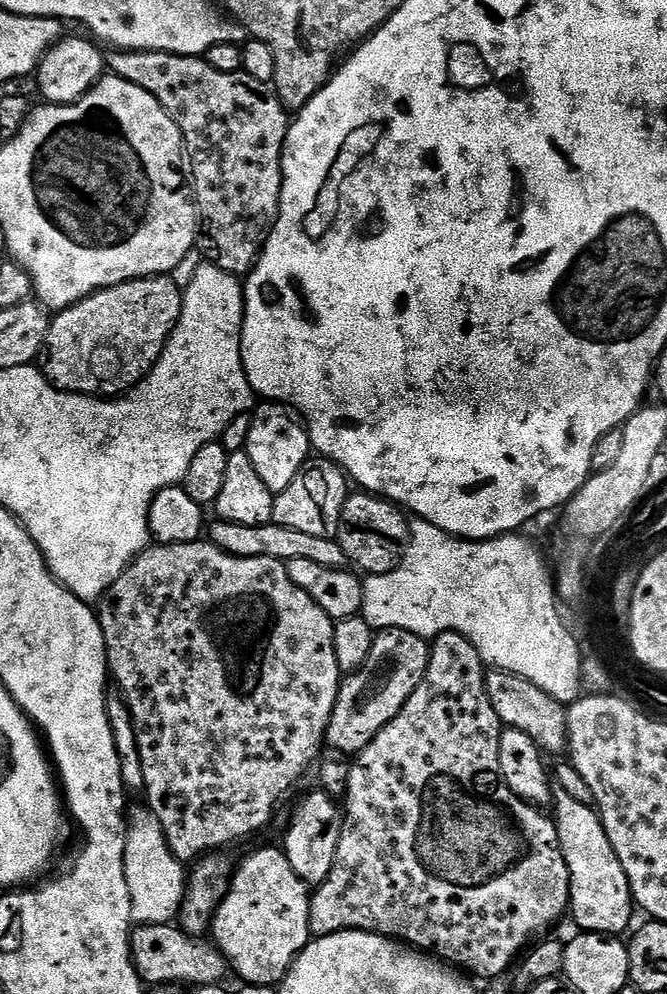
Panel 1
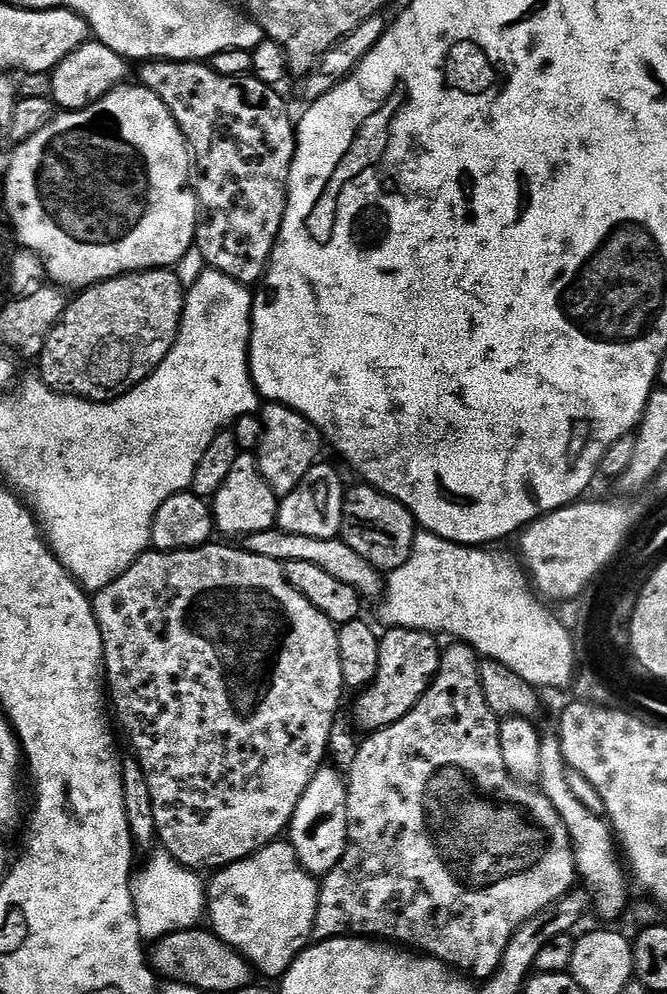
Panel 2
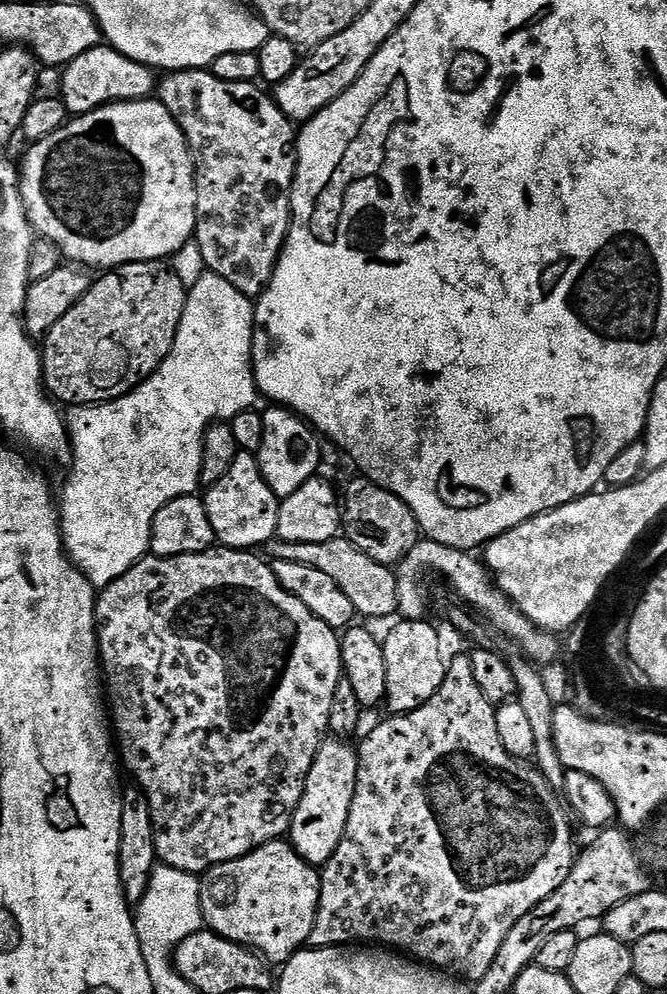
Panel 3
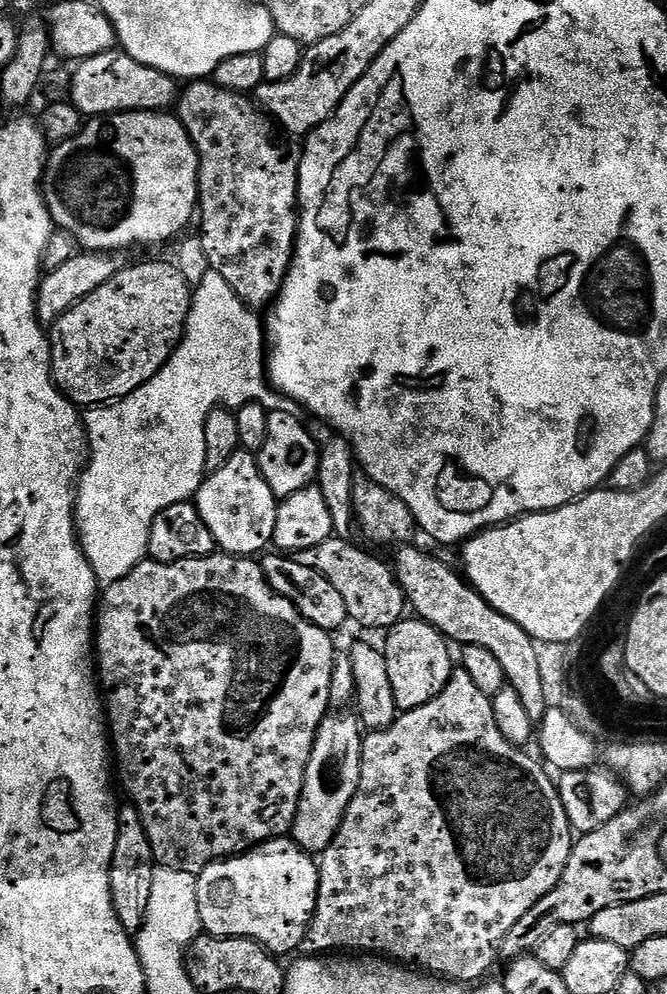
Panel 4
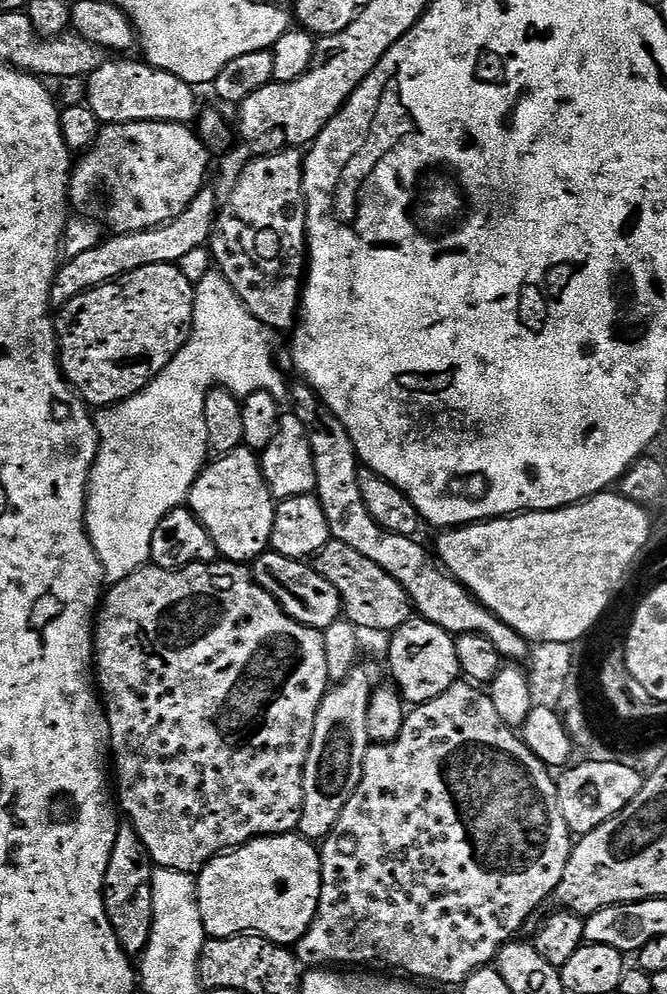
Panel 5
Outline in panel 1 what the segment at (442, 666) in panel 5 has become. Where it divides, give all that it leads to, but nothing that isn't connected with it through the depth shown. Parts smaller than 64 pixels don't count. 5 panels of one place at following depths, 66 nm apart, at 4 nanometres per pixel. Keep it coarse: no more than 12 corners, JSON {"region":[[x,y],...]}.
{"region":[[381,631],[341,679],[327,747],[355,754],[422,682],[429,641]]}

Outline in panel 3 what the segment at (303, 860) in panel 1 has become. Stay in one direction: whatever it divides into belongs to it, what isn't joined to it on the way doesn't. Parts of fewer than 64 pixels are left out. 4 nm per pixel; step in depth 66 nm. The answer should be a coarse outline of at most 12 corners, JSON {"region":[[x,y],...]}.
{"region":[[321,743],[292,815],[290,843],[328,864],[346,834],[360,761]]}

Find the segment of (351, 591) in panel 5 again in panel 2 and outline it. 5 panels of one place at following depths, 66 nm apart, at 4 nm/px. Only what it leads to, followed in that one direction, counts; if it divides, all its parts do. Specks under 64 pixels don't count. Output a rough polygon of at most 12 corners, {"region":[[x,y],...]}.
{"region":[[278,526],[243,537],[250,554],[311,562],[354,586],[379,597],[379,568],[339,538],[306,538]]}

